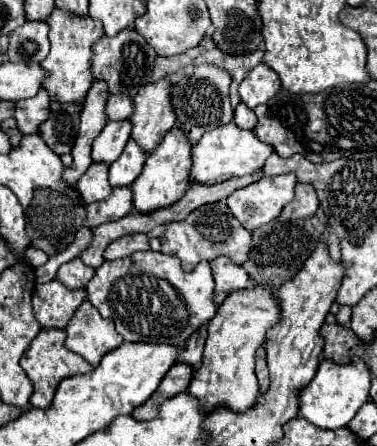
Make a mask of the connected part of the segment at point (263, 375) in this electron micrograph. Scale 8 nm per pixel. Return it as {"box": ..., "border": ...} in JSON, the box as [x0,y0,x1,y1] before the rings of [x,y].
{"box":[255,347,269,393],"border":[[[261,347],[257,351],[255,373],[257,373],[257,379],[259,379],[259,391],[265,393],[269,389],[269,371],[267,371],[267,361],[265,361],[265,347]]]}

